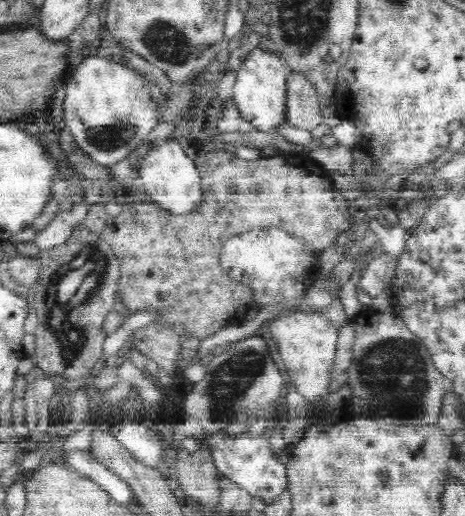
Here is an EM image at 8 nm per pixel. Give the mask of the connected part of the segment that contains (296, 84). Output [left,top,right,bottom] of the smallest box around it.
[287,69,321,131]

